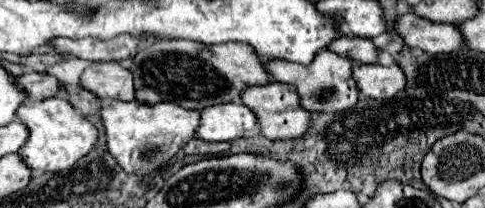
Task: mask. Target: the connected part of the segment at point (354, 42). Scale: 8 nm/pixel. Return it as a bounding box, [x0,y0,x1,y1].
[329,36,379,64]

